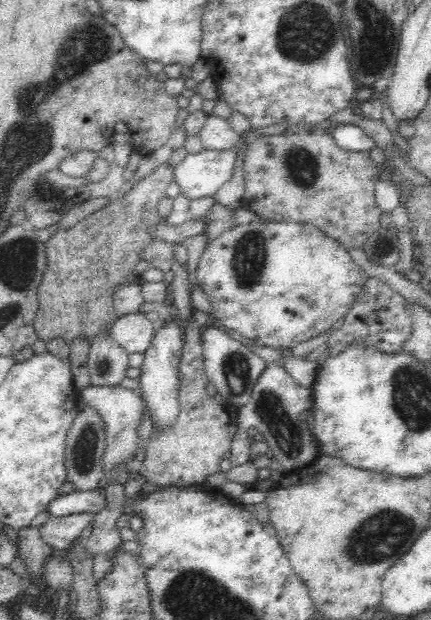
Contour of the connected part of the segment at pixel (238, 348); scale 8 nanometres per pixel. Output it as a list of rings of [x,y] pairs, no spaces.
[[[214,323],[202,328],[201,341],[203,346],[203,365],[205,366],[208,380],[216,387],[222,397],[235,406],[243,406],[250,401],[254,385],[263,375],[267,363],[254,355],[248,347],[240,341],[232,339],[228,333]]]

